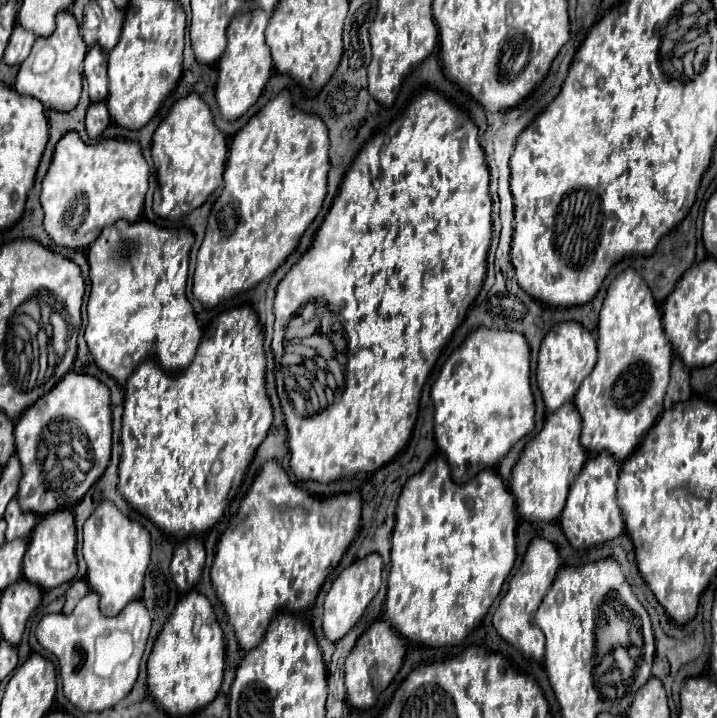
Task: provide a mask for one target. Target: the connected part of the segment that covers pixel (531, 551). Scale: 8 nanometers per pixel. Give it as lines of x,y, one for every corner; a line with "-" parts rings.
535,537
527,547
521,567
509,581
509,591
505,593
505,597
501,599
501,603
493,615
493,627
497,629
497,633
507,643
511,643
515,649
519,649
525,657
531,657
537,661
543,659
545,643
543,643
543,631
535,623
535,611
537,611
547,587
551,585
551,579
555,579
559,567
561,567
561,563
559,563
557,547
551,541

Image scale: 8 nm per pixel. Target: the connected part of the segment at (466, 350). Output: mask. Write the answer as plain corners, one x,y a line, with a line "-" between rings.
479,327
471,331
465,341
451,353
431,389
431,399
435,405
435,439
441,451
447,455
455,483
467,483
483,467
497,467
505,453
521,437
533,431
535,403
529,379
529,345
527,339
515,331
495,331

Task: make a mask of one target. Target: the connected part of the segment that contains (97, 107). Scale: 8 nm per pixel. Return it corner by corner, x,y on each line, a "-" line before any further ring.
97,101
97,103
91,103
89,109
87,109
87,119
85,119
85,125
87,125
87,135
91,139
95,139
97,135
103,133
103,129
111,123
111,117
109,117
109,109
107,109
107,101

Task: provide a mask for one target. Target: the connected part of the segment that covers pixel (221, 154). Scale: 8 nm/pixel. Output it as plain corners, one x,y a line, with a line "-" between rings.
189,93
173,103
169,115
155,129
151,157
163,197
161,211
169,219
197,209
217,187
221,187
227,159
227,137
215,127
209,105
201,99
201,95

